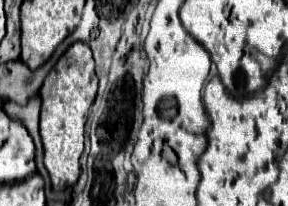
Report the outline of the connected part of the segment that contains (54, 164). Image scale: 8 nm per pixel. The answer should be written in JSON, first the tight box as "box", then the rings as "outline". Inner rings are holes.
{"box":[40,42,98,190],"outline":[[[74,42],[66,54],[56,62],[56,66],[46,76],[40,96],[42,96],[42,112],[40,112],[40,136],[44,146],[44,166],[50,174],[54,190],[64,190],[76,184],[80,174],[80,156],[84,152],[84,124],[88,110],[96,98],[98,78],[94,74],[94,58],[92,50],[84,42]]]}

